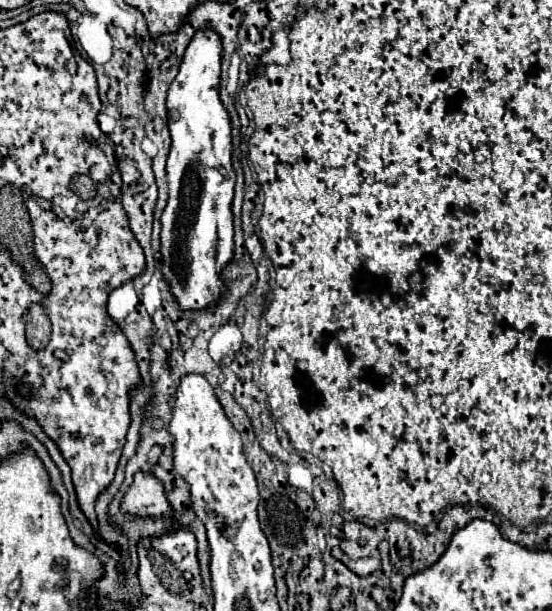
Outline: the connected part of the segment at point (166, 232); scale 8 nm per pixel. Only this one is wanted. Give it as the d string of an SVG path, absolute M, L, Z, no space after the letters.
M212 28L196 30L166 100L172 148L166 164L170 196L162 214L162 274L180 310L200 310L218 302L226 290L220 272L234 256L230 204L236 174L232 168L232 124L220 100L220 66L220 36Z

